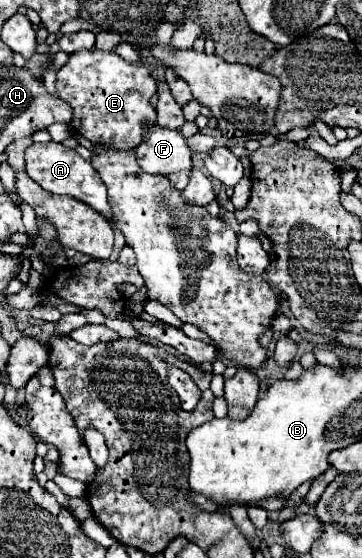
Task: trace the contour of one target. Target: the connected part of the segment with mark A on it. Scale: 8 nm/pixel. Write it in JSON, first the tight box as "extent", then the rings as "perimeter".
{"extent":[25,141,109,219],"perimeter":[[[55,141],[33,143],[25,149],[25,171],[45,191],[75,197],[109,219],[107,188],[103,185],[99,173],[93,169],[93,165],[87,159],[83,159],[81,155],[77,155],[75,149],[63,147],[61,143],[55,143]]]}

